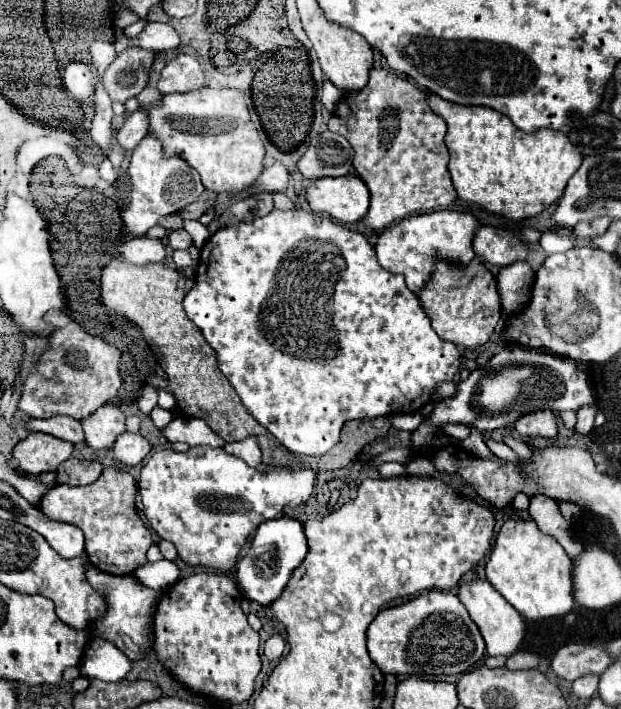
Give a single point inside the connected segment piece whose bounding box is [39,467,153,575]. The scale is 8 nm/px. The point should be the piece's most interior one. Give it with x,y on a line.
116,539

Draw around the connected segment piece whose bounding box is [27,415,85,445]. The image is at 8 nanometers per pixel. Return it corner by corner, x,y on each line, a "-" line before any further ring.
57,415
51,419
31,419
31,421
27,421
27,429
49,433
49,435
69,441
73,445
77,445
85,439
83,429
81,429
81,421
77,421
73,417
65,417
65,415

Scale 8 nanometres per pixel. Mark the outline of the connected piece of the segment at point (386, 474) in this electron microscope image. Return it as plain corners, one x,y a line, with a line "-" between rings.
381,463
375,467
377,473
381,475
381,479
391,479
391,477
405,477
407,471
403,465
399,463

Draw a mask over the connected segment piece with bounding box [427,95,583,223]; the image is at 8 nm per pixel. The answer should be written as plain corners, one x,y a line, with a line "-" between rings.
429,95
427,101
447,121
445,143
451,155
447,169
459,199
477,203
489,213
517,223
537,217
563,195
567,181
583,161
581,151
561,131
539,129
525,133
509,117
487,107
461,107
437,95

